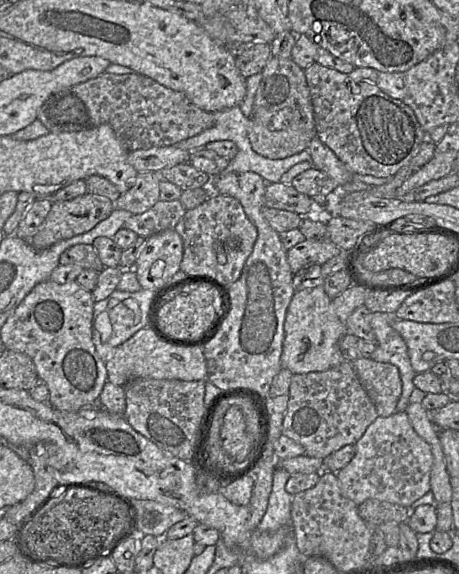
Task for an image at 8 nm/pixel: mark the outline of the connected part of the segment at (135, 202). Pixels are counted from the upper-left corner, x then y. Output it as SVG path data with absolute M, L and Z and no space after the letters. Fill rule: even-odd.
M138 173L133 185L115 201L114 208L124 209L133 215L146 212L160 200L160 181L159 173Z

